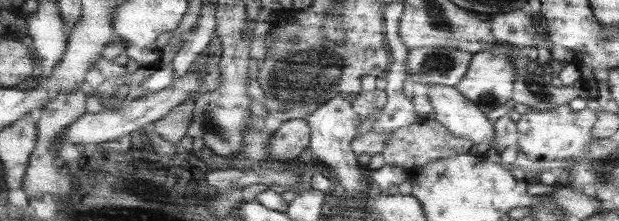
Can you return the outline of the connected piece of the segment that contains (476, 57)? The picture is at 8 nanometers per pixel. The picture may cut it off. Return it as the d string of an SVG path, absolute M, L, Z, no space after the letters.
M495 41L489 49L477 51L473 53L467 66L467 71L461 77L454 89L465 97L478 105L480 110L487 115L496 114L504 110L510 105L511 91L513 80L515 80L515 67L509 61L511 50L516 48L511 43Z

